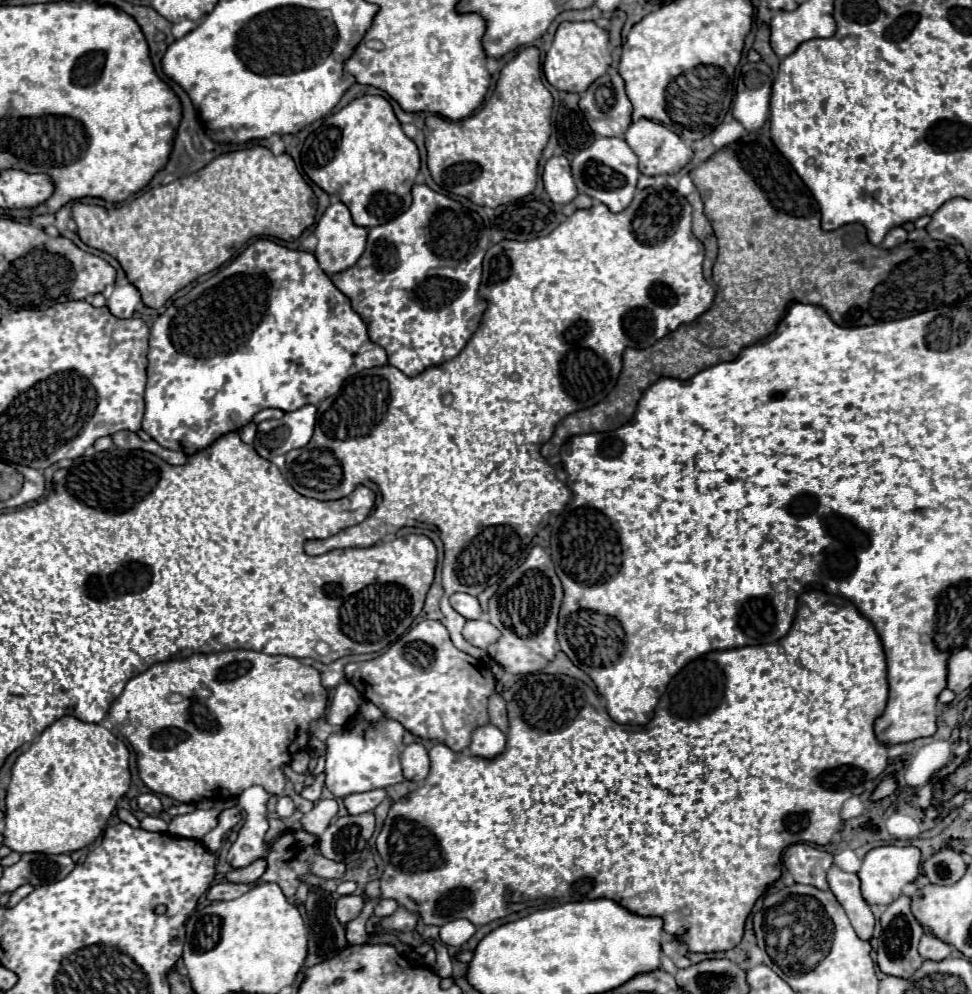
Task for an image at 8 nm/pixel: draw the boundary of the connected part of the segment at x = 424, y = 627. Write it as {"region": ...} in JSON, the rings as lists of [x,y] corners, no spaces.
{"region":[[[437,620],[419,622],[379,658],[347,664],[345,674],[385,718],[399,722],[413,736],[443,742],[453,752],[463,752],[473,730],[489,724],[487,700],[495,690],[495,676],[483,662],[455,648],[447,628]]]}

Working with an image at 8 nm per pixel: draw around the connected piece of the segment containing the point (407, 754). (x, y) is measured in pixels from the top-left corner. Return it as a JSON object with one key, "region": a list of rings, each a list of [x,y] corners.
{"region":[[[409,744],[405,746],[401,754],[401,766],[403,766],[403,776],[411,782],[421,782],[429,774],[429,758],[427,750],[421,744]]]}

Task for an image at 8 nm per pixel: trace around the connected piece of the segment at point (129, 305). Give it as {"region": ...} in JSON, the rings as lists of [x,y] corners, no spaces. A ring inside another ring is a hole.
{"region":[[[131,284],[115,286],[113,294],[107,300],[107,308],[117,318],[131,318],[135,314],[135,308],[139,302],[141,302],[141,296],[135,286],[131,286]]]}

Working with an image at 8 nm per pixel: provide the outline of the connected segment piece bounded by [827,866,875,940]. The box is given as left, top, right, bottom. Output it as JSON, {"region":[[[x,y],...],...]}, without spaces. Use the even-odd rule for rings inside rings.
{"region":[[[833,866],[827,874],[827,882],[831,886],[831,892],[835,894],[835,898],[847,912],[855,934],[861,940],[871,940],[875,920],[869,910],[869,904],[863,900],[861,892],[859,892],[857,874],[849,874],[849,872],[843,872],[837,866]]]}

